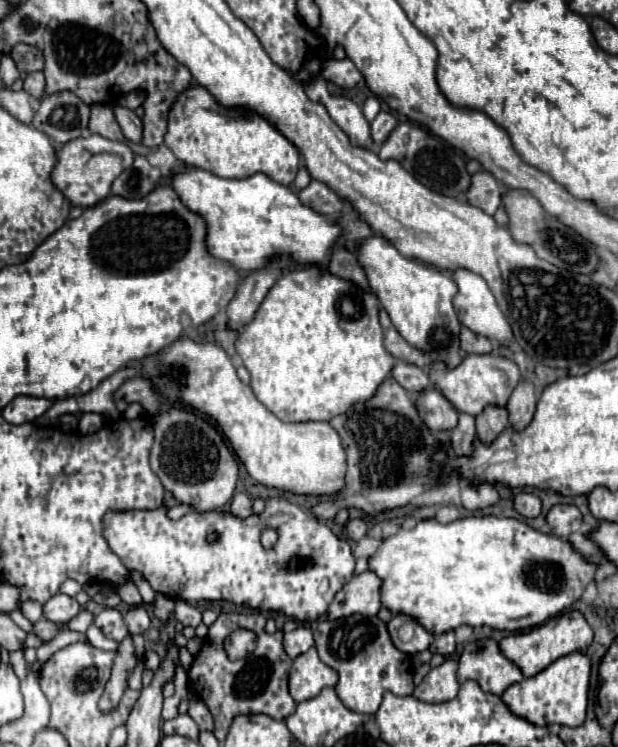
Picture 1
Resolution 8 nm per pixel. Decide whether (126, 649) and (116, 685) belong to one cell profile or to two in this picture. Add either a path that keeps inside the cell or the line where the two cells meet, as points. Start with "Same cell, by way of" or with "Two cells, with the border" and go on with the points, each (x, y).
Same cell, by way of (120, 667)

